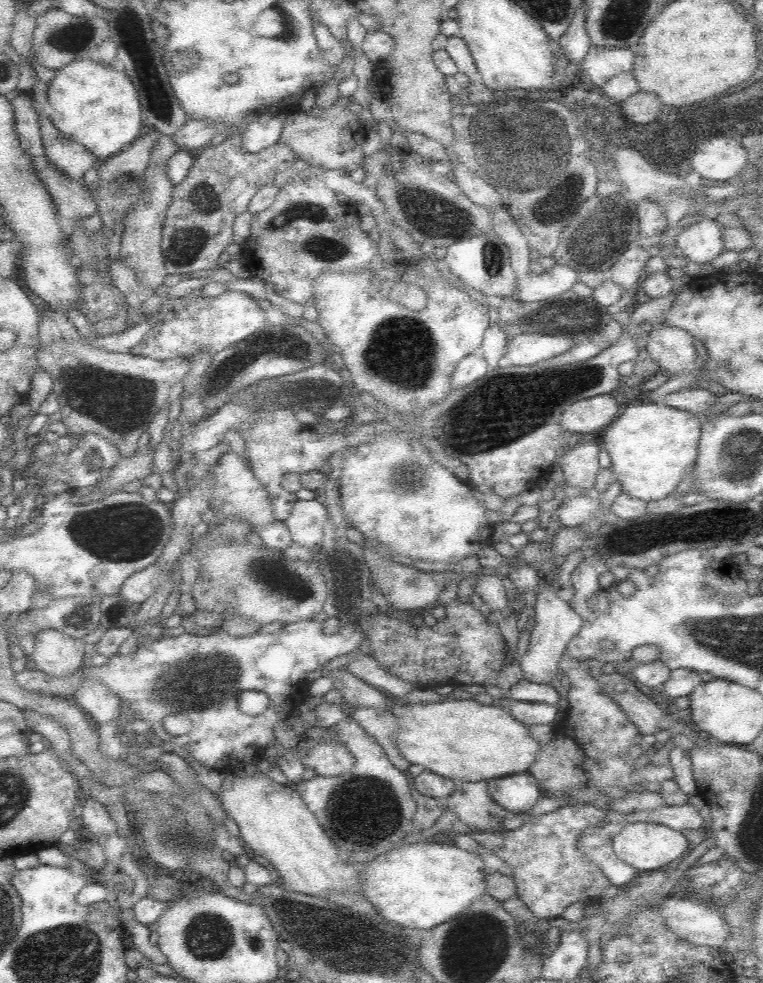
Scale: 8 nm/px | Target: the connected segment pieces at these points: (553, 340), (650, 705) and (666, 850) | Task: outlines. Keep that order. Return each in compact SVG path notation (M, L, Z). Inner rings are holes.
M512 330L503 364L527 367L538 365L540 361L564 354L576 345L572 336L566 334L528 334Z
M602 674L596 679L604 693L616 701L642 736L656 734L660 730L658 724L665 715L663 705L654 703L650 697L642 694L622 674Z
M626 823L623 829L613 837L612 846L618 860L637 868L638 871L656 870L662 866L670 866L670 862L680 862L688 853L688 841L681 831L674 830L664 824Z

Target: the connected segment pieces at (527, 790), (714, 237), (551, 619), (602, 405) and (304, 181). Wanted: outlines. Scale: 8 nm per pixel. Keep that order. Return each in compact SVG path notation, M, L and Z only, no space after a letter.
M528 770L487 781L490 796L501 808L515 814L528 814L541 796L537 780Z
M710 218L684 228L675 236L675 246L688 260L698 264L712 262L724 250L722 244L722 226Z
M544 580L537 591L536 604L532 606L535 619L534 626L530 629L530 643L526 653L518 660L524 678L536 684L551 684L554 677L561 676L559 673L560 660L567 652L568 644L578 634L583 624L582 617L556 595L550 583Z
M598 394L569 404L562 412L559 424L576 434L604 430L620 413L612 394Z
M296 177L279 188L276 200L266 209L253 215L251 229L241 247L240 261L251 275L259 276L265 283L272 282L276 294L304 305L313 299L314 280L322 272L352 272L356 268L370 265L370 260L379 253L378 245L367 232L360 229L357 204L341 203L334 192L326 187L324 179Z

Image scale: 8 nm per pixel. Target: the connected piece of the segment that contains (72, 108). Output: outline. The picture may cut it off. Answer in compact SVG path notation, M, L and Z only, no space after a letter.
M76 60L56 71L54 80L45 87L52 124L70 140L85 146L97 163L112 158L132 144L144 126L136 88L124 72L113 67L92 60Z

